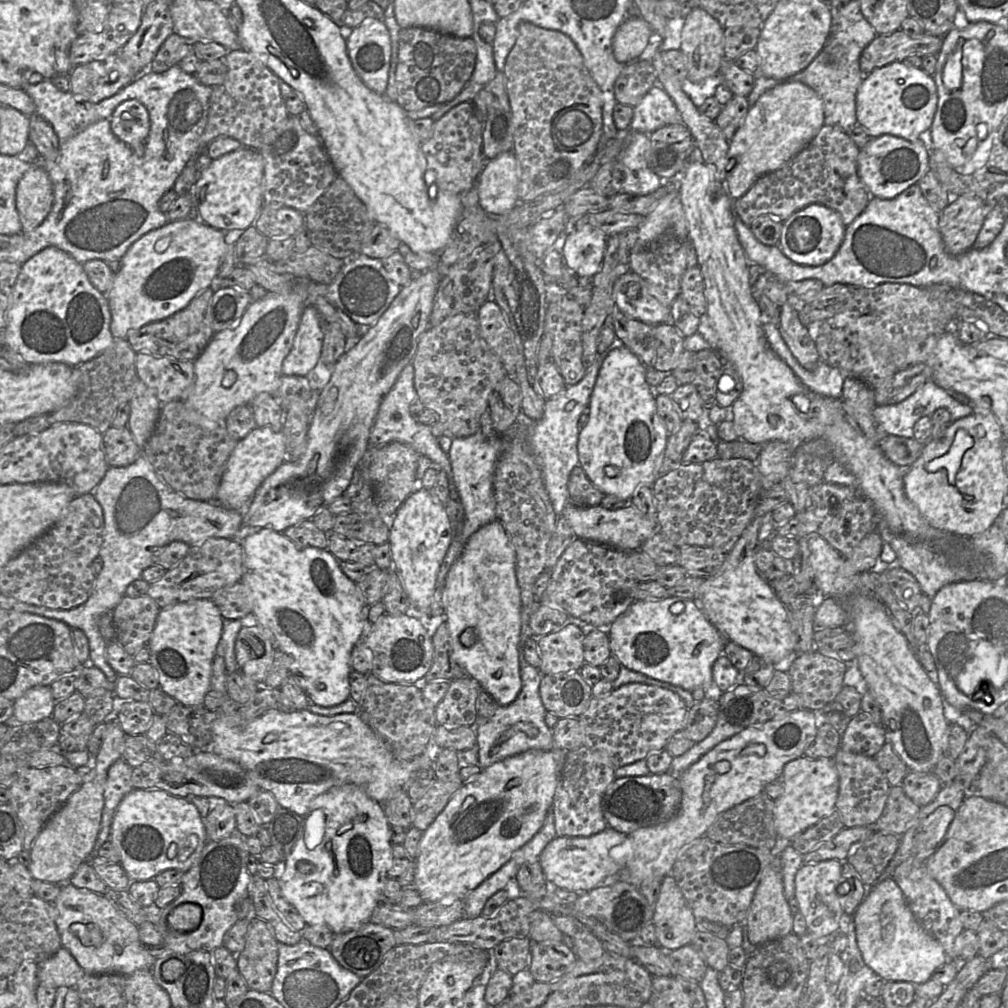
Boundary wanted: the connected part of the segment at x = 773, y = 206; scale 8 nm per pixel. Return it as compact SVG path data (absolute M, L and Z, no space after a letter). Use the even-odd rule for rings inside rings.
M824 124L801 152L781 168L761 176L742 197L734 200L734 214L747 226L763 214L784 222L794 212L818 203L835 210L843 224L849 225L863 212L871 198L858 173L859 151L845 131Z

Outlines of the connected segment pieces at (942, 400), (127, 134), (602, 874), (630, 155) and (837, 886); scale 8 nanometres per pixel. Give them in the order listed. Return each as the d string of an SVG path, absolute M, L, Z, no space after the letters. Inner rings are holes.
M929 380L905 400L876 406L873 418L890 435L913 438L913 427L923 416L930 416L939 408L949 411L951 422L973 414L972 407L961 404L951 393Z
M130 99L119 104L110 117L111 129L114 135L127 145L136 145L146 141L150 132L150 118L147 108L138 100ZM127 113L129 119L122 119L122 114Z
M610 827L588 837L555 837L539 857L547 882L553 888L576 893L586 893L602 886L607 878L624 869L610 857L609 852L611 848L623 843L627 837L628 835Z
M631 131L631 140L617 159L624 172L621 192L647 195L665 182L648 166L649 135Z
M822 861L813 865L802 865L795 876L795 893L800 912L805 918L809 933L822 942L831 942L846 921L847 915L841 906L840 896L848 894L849 883L843 878L843 862Z

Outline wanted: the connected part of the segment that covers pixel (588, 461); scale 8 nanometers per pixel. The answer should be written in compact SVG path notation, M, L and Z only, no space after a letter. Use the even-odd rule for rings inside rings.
M616 344L605 355L593 388L589 408L589 419L580 430L578 457L582 468L591 483L605 495L612 494L630 501L635 489L641 485L653 486L659 476L663 451L669 432L657 413L654 388L646 382L646 366L639 357L623 344ZM607 467L618 468L618 474L610 476Z

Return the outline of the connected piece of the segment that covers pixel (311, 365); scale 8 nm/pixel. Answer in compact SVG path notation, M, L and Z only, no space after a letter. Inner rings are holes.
M305 306L292 348L283 361L285 376L307 376L321 361L324 322L312 306Z

